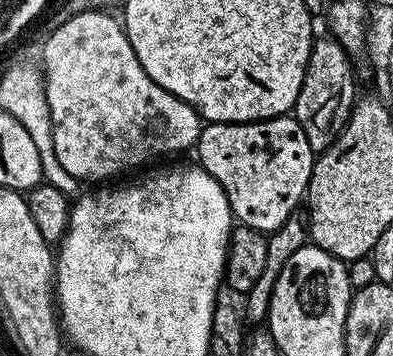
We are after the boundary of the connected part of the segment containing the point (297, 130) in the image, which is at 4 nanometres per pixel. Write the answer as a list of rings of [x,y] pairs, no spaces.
[[[284,115],[281,117],[269,117],[265,121],[244,121],[242,123],[207,123],[200,128],[199,140],[197,142],[197,150],[199,149],[198,164],[202,165],[204,171],[209,175],[213,175],[213,179],[217,179],[217,183],[221,183],[221,187],[225,191],[225,195],[229,199],[229,207],[231,208],[231,216],[240,225],[248,225],[257,231],[265,234],[272,234],[285,223],[285,219],[289,219],[289,215],[296,212],[300,208],[301,202],[304,200],[307,192],[307,184],[311,178],[311,169],[315,165],[316,154],[312,153],[309,147],[309,139],[305,139],[305,131],[301,131],[301,123],[295,121],[294,116]]]

